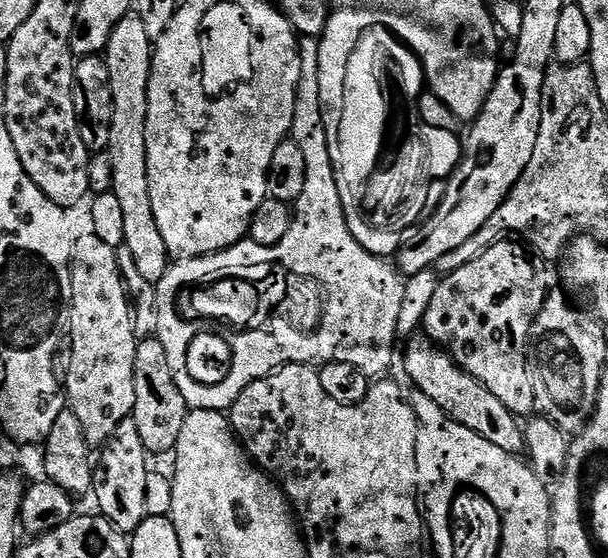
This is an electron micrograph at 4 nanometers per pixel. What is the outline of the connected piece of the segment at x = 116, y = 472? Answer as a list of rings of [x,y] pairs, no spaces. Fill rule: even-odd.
[[[134,417],[124,420],[117,432],[102,447],[103,455],[97,458],[97,481],[93,486],[93,495],[98,513],[109,519],[118,530],[133,532],[144,518],[148,517],[147,510],[147,461],[149,455],[143,449],[143,441],[137,433]]]

